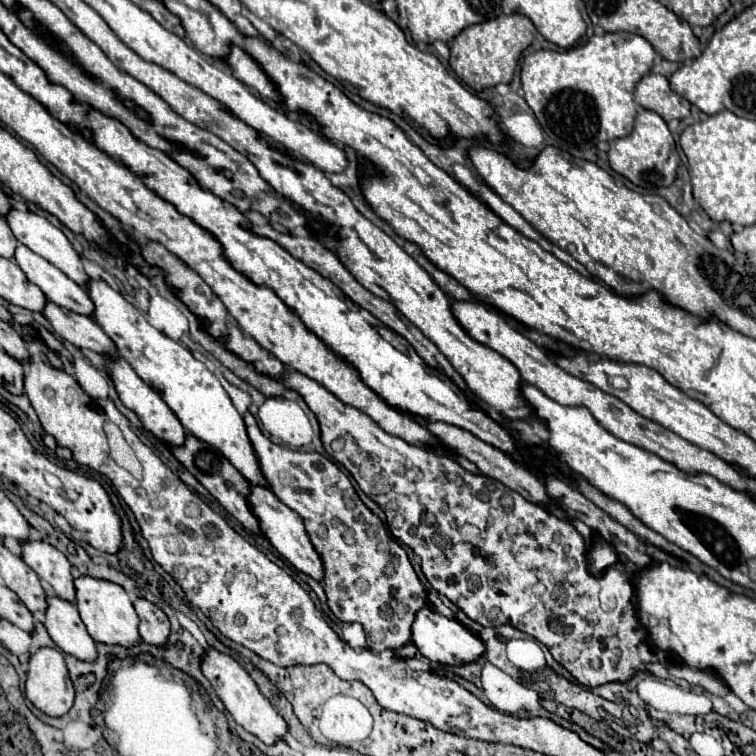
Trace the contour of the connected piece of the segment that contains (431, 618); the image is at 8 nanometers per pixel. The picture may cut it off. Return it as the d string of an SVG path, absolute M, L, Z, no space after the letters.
M433 611L417 613L417 619L413 623L413 643L427 659L443 663L443 665L457 665L457 667L475 663L485 653L485 645L479 637L475 637L469 629L465 629L457 621L451 621L451 619L439 615L439 613L433 613Z

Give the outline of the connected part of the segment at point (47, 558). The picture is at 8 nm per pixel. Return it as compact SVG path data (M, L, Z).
M45 541L21 543L23 561L37 573L45 591L65 601L73 601L73 575L69 559Z

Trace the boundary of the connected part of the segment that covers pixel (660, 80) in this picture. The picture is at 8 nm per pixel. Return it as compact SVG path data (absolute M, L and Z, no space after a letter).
M649 73L637 83L635 101L641 107L659 113L665 121L689 117L691 103L685 97L673 93L669 89L667 77L657 75L657 73Z

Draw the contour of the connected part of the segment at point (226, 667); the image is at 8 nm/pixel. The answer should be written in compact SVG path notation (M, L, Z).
M209 647L203 655L201 655L201 673L209 679L209 683L213 685L215 693L219 695L219 699L223 701L225 709L231 713L231 717L249 733L257 735L263 743L275 743L277 739L281 739L287 733L287 723L283 721L283 717L275 711L275 707L261 695L261 691L257 689L255 681L249 677L249 673L229 655L219 653L215 647Z

